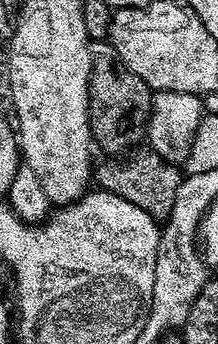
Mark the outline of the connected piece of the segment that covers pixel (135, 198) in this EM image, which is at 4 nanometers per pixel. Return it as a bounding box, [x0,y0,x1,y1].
[95,145,183,221]

